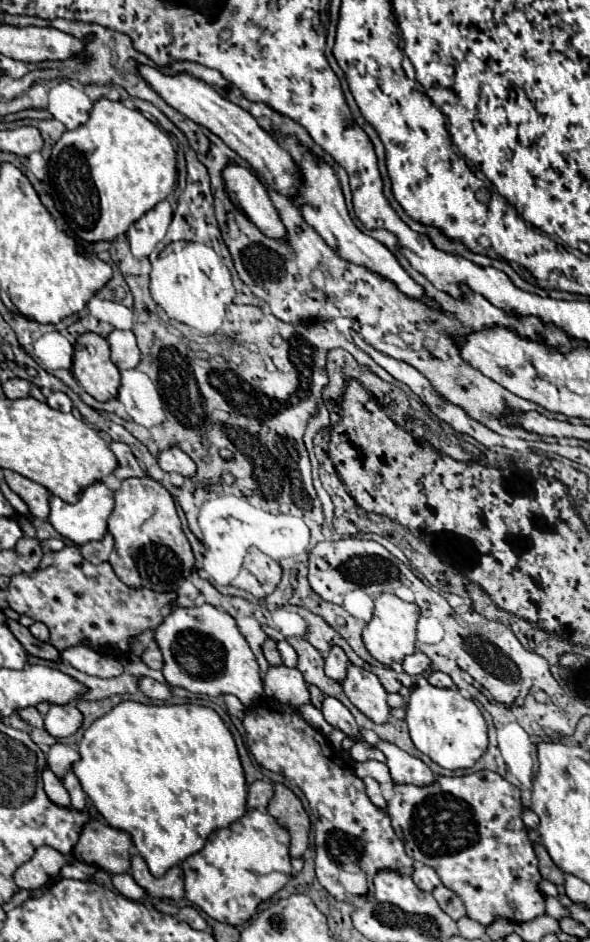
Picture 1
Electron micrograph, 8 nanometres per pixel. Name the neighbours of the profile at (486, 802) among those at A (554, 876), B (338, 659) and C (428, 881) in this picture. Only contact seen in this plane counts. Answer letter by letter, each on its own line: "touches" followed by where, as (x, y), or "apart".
A: touches (537, 861)
B: apart
C: touches (432, 868)

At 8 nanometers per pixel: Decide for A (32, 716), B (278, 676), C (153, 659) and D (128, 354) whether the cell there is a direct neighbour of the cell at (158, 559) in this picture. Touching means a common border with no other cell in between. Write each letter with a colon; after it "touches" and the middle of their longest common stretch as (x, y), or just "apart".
A: apart
B: apart
C: apart
D: apart

